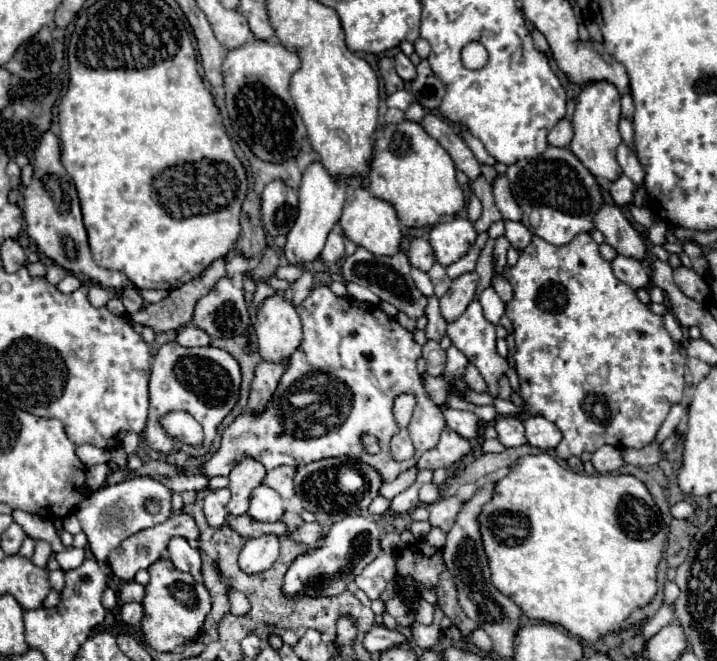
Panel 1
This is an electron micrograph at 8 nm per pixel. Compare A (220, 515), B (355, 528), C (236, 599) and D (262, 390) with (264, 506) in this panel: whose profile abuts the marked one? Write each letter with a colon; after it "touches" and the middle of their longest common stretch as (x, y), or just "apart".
A: apart
B: apart
C: apart
D: apart

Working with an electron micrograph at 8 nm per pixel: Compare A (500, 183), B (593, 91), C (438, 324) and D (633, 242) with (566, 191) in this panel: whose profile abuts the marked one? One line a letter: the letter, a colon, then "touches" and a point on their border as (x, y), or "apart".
A: touches (514, 197)
B: touches (581, 162)
C: apart
D: touches (597, 214)

